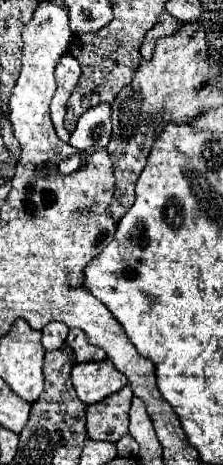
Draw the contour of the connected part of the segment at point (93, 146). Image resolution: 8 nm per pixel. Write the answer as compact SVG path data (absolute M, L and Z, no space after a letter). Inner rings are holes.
M100 104L80 116L70 144L78 150L100 150L108 146L110 132L110 104Z

